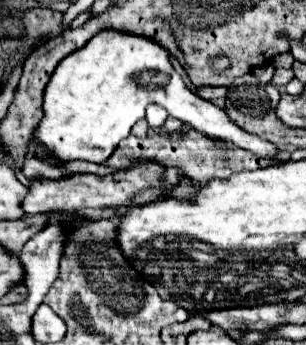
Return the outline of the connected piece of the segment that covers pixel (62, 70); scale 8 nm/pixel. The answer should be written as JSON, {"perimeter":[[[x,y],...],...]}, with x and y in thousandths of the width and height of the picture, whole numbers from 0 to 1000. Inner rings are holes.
{"perimeter":[[[327,87],[314,104],[301,104],[261,145],[222,157],[176,203],[150,261],[144,261],[144,342],[124,359],[124,377],[111,383],[111,406],[137,412],[170,446],[183,446],[203,464],[288,464],[288,470],[340,470],[386,423],[392,406],[405,406],[431,365],[471,342],[471,319],[484,301],[523,301],[549,319],[556,336],[595,348],[608,365],[699,394],[699,400],[725,400],[725,406],[752,406],[758,417],[771,417],[778,429],[817,435],[837,452],[895,452],[908,441],[908,429],[895,429],[882,412],[850,406],[830,388],[810,388],[797,377],[784,377],[778,365],[765,365],[765,354],[752,354],[732,330],[725,313],[699,307],[680,290],[660,290],[654,278],[641,278],[595,232],[595,220],[569,203],[562,174],[556,174],[556,151],[523,133],[516,122],[503,122],[484,104],[458,104],[458,99],[425,99],[425,93],[399,93],[399,87]]]}

